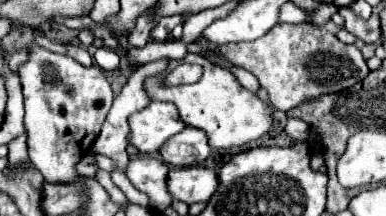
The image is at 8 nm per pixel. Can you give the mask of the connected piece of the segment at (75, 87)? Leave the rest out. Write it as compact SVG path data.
M35 41L27 47L29 59L19 65L25 97L25 127L31 163L49 183L69 183L77 179L75 165L81 161L93 139L101 131L113 103L113 91L99 65L83 67L69 55L53 53Z

